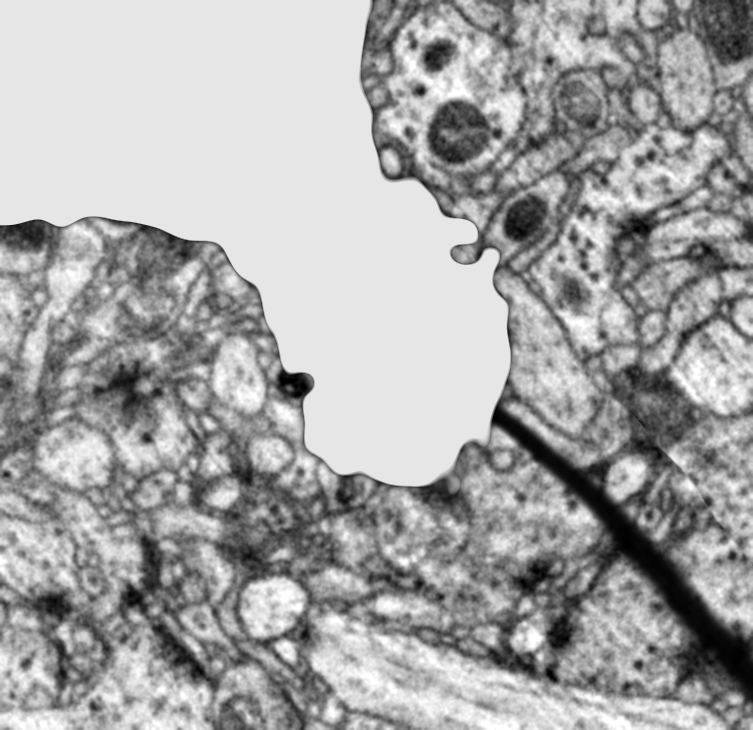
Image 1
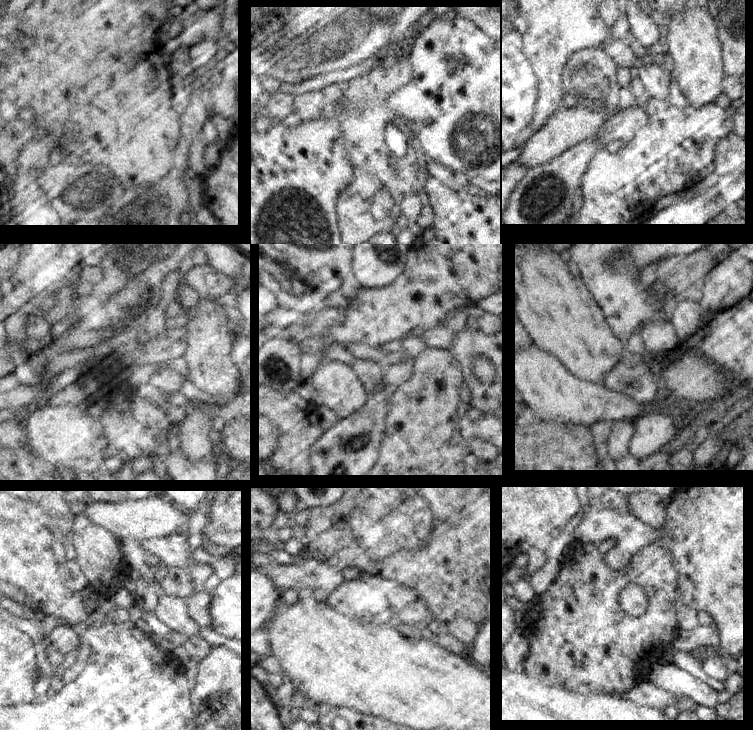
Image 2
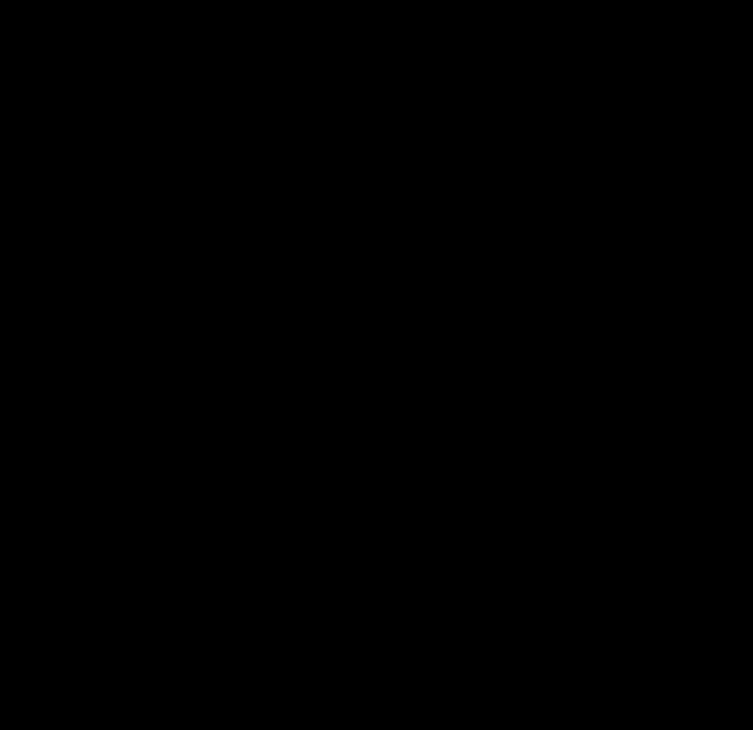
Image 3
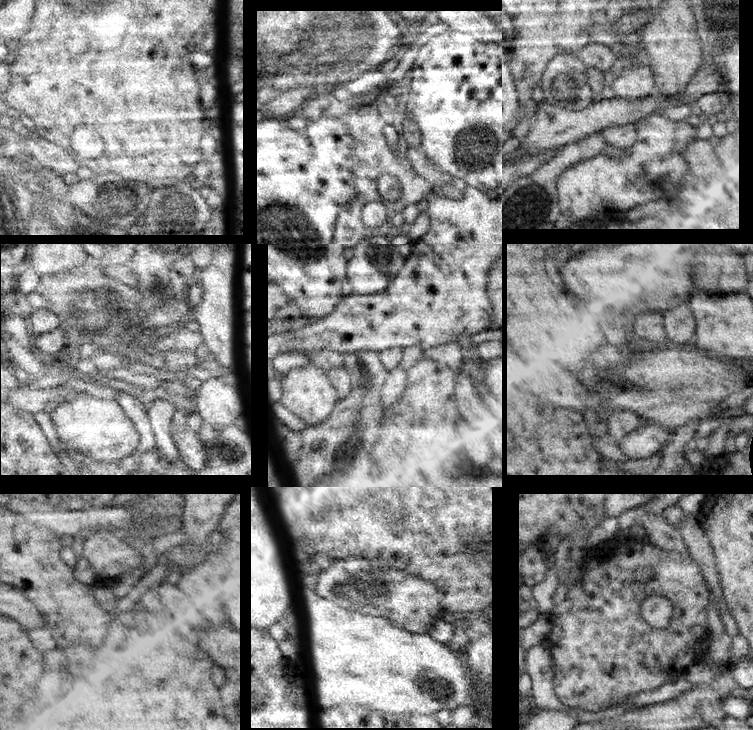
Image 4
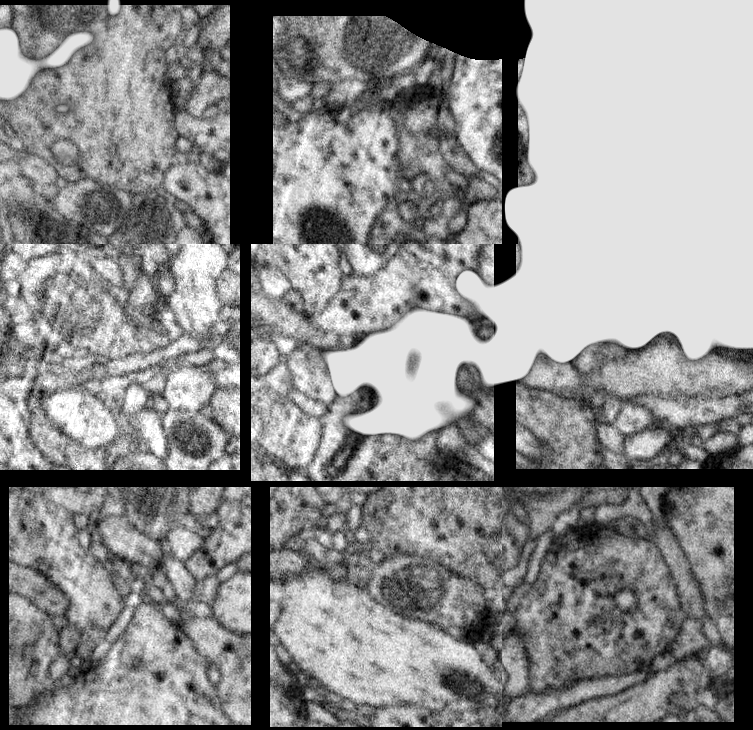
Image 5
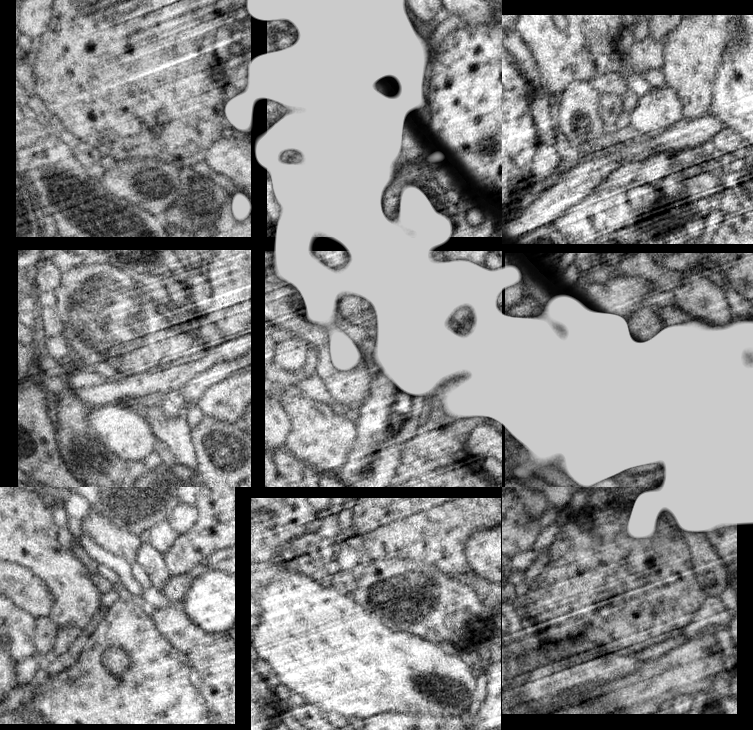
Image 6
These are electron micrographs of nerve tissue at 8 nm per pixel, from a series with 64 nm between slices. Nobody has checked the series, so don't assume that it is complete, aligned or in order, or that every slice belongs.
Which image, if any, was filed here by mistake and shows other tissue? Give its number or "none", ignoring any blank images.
none

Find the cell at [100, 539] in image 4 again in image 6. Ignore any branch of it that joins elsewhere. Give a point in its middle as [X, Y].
[115, 540]

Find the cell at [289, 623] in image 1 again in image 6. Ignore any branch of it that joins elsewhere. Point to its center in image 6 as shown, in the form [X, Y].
[217, 601]

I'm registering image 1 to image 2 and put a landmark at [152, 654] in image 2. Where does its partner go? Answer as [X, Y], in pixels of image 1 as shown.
[175, 658]

